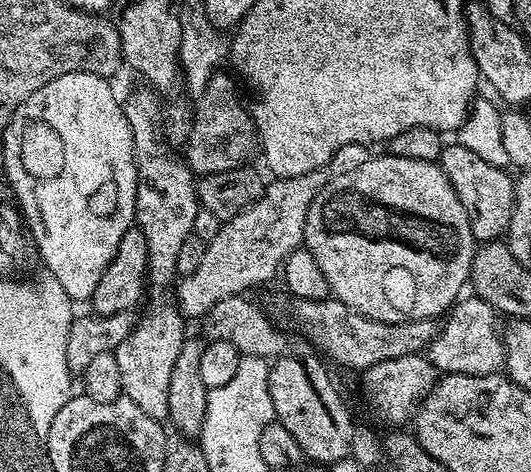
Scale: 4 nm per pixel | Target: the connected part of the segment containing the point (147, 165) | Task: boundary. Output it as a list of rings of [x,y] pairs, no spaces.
[[[149,88],[145,90],[133,90],[121,102],[121,110],[125,113],[127,124],[131,128],[133,137],[133,155],[135,156],[135,168],[137,169],[137,195],[135,196],[136,229],[143,232],[147,240],[147,301],[144,303],[145,311],[140,312],[133,325],[130,334],[113,355],[119,364],[119,380],[121,392],[126,398],[130,398],[147,416],[158,420],[168,419],[169,401],[167,400],[167,388],[171,388],[171,368],[175,368],[175,360],[179,357],[179,348],[183,348],[187,337],[185,324],[187,318],[178,309],[171,291],[178,281],[177,265],[179,264],[179,248],[183,240],[187,240],[194,233],[199,215],[199,203],[197,200],[197,182],[195,175],[189,168],[188,162],[182,160],[172,145],[163,137],[163,122],[157,119],[157,97]]]

